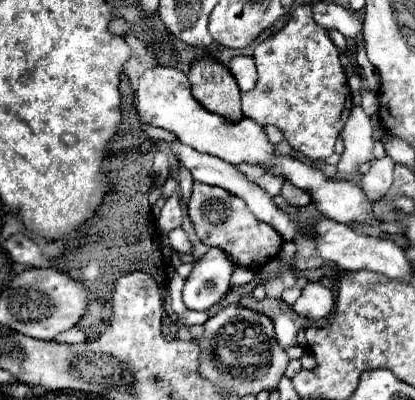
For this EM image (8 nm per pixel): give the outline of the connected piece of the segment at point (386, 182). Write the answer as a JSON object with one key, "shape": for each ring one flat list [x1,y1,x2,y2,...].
{"shape":[[384,156,384,158,378,158,372,162,370,170,362,176,360,184,362,188,372,196,382,196,390,190,392,186,392,172,394,172,394,160,390,156]]}

